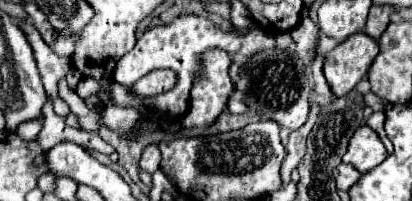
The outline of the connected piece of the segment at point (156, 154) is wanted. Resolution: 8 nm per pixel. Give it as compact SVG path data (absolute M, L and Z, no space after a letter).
M156 143L148 145L148 147L142 151L140 167L142 167L144 171L150 171L150 173L158 171L158 167L160 167L160 149L158 149Z

